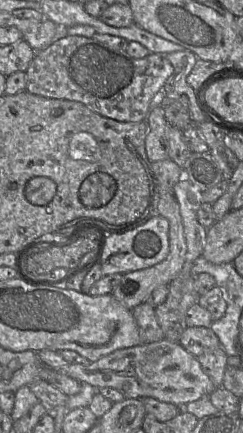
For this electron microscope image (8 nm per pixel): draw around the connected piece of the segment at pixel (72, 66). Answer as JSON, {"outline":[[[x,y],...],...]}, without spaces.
{"outline":[[[67,35],[36,51],[26,70],[26,91],[47,98],[77,101],[96,113],[121,122],[140,122],[147,118],[152,100],[161,95],[161,89],[174,68],[165,54],[150,53],[144,58],[131,57],[123,49],[111,48],[94,38]]]}

